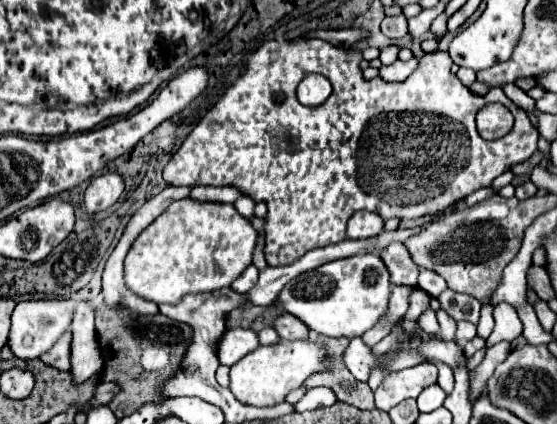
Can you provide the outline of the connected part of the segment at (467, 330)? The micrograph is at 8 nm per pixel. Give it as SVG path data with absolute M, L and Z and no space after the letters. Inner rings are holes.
M458 322L458 330L456 330L456 338L462 338L460 342L468 342L476 336L476 326L472 322Z

